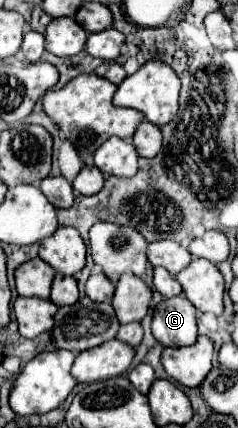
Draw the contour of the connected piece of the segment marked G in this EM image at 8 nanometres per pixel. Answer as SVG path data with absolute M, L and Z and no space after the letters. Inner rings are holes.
M183 294L161 300L153 310L151 330L163 346L193 344L197 340L195 306Z

